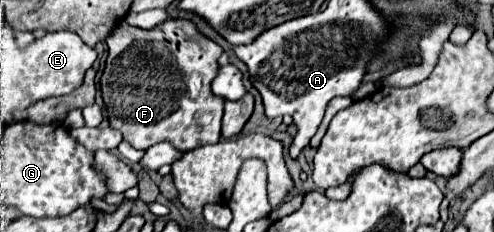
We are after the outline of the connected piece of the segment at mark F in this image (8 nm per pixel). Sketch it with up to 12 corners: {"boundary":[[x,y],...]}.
{"boundary":[[189,19],[105,39],[109,127],[135,149],[221,139],[221,45]]}

